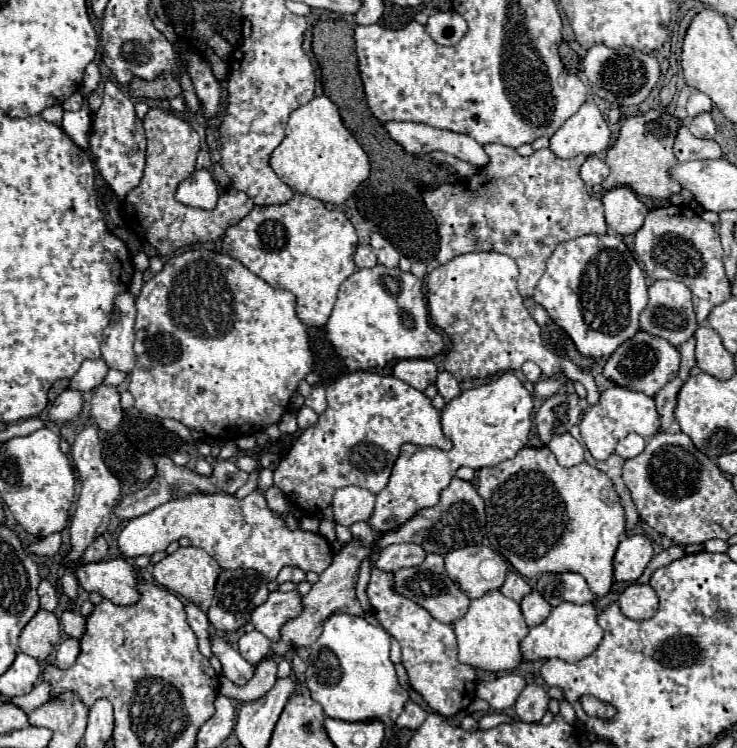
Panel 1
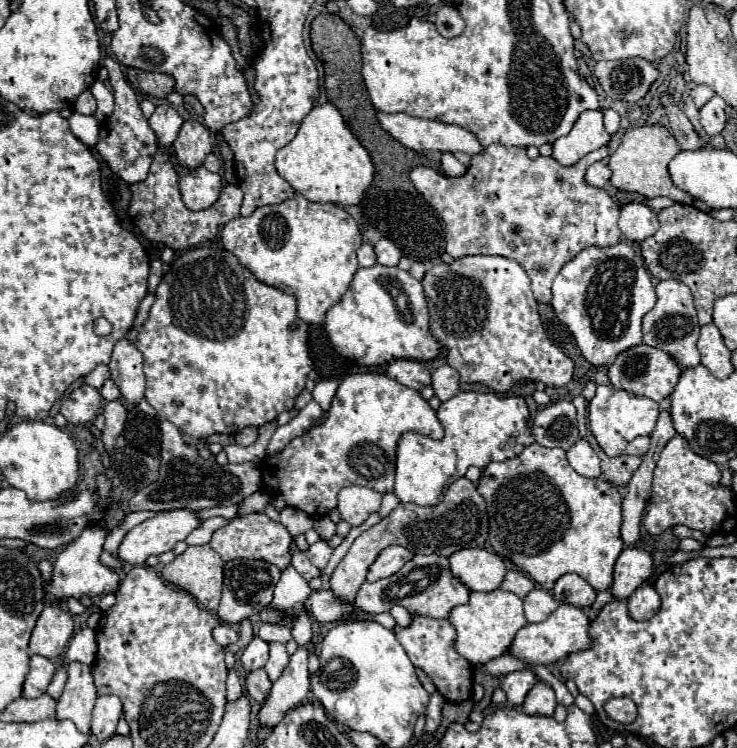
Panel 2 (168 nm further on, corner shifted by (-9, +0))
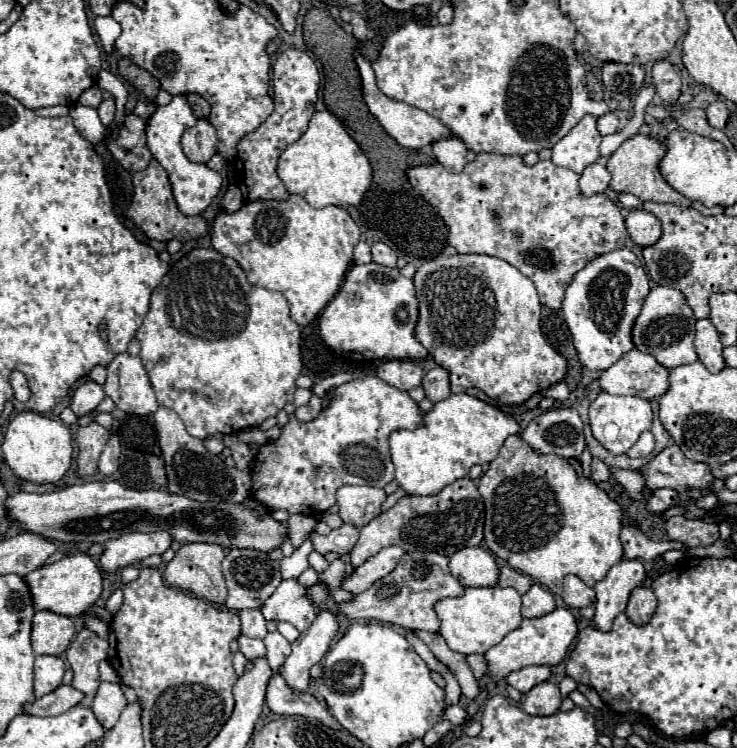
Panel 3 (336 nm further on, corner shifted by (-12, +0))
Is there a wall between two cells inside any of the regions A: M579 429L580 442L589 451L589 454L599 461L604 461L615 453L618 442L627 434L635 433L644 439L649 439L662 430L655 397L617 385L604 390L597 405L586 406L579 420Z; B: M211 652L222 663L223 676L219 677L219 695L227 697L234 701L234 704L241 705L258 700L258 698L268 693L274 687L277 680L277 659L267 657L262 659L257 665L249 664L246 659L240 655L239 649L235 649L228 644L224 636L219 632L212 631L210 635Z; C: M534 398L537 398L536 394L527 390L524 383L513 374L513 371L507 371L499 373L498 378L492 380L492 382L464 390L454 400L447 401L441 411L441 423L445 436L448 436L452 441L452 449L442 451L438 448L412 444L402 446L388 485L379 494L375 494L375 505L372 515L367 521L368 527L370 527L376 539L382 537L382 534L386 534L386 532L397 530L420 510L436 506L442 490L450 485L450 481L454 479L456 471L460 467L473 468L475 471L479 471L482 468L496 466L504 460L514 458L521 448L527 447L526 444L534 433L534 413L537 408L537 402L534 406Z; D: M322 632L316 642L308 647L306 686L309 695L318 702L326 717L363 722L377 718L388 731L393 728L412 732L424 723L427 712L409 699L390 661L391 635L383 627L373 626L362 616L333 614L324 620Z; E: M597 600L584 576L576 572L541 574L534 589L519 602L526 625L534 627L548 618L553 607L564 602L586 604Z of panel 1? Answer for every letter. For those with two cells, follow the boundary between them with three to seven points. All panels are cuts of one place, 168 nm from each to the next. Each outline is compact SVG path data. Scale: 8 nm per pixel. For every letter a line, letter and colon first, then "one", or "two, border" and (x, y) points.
A: one
B: two, border (255, 665), (253, 674), (242, 685), (233, 683), (223, 676)
C: one
D: two, border (408, 698), (394, 720), (395, 727)
E: two, border (534, 589), (544, 598), (553, 606)

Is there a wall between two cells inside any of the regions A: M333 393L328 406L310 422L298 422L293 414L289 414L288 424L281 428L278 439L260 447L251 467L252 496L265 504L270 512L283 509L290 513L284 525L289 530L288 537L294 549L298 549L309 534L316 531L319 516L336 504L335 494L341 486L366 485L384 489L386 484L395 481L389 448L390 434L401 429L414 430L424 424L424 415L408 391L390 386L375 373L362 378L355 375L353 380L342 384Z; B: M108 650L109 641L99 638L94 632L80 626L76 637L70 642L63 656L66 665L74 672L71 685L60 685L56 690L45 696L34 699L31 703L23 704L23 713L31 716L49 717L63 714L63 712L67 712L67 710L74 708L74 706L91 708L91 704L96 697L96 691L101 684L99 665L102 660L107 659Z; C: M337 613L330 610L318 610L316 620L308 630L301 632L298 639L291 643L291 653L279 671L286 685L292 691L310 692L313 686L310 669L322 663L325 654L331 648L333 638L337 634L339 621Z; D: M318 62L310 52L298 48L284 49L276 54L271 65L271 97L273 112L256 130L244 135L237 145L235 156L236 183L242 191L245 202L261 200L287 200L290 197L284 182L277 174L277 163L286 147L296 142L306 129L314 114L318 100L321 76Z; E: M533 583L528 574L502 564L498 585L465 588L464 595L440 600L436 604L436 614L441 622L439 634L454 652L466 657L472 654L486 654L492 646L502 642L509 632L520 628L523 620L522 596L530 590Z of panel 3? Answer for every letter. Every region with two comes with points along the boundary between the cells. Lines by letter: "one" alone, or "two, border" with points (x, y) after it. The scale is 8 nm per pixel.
A: two, border (290, 514), (309, 513), (318, 516)
B: two, border (71, 686), (83, 696), (77, 705)
C: one
D: one
E: two, border (498, 585), (511, 586), (521, 596)

